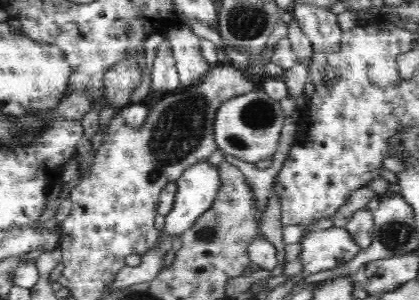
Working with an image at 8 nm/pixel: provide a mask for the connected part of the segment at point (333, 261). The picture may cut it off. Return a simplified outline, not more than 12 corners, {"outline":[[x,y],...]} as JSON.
{"outline":[[346,227],[311,231],[300,243],[301,276],[360,253]]}

